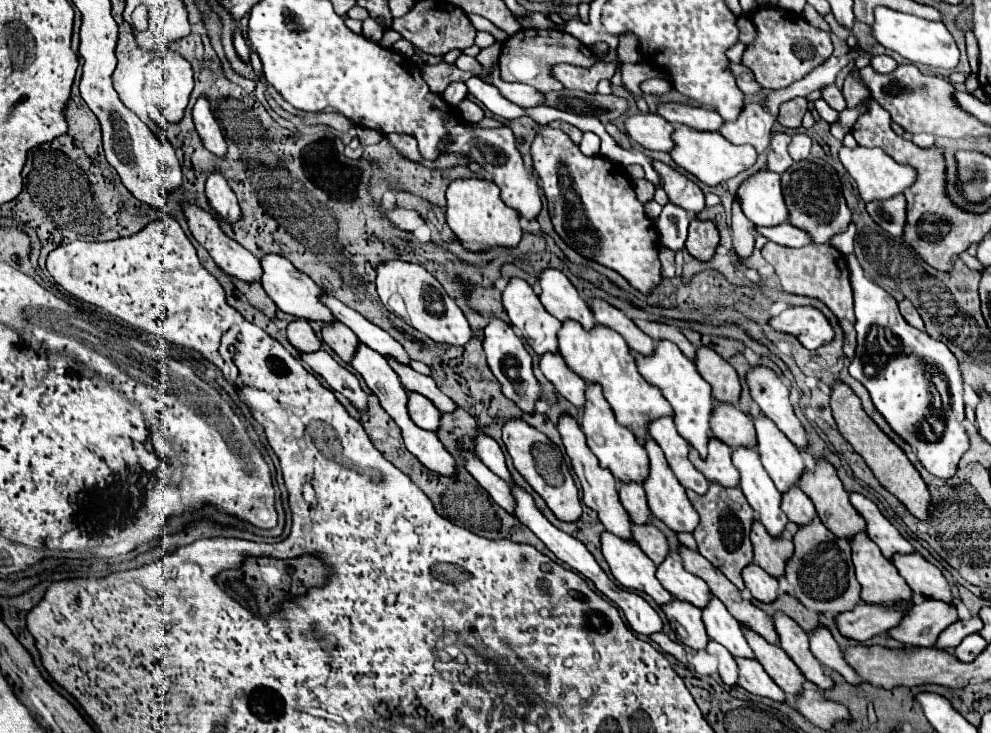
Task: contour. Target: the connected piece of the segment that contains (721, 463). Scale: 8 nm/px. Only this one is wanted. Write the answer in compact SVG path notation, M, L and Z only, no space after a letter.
M716 437L708 439L708 455L700 457L700 453L690 447L690 461L694 467L708 479L722 483L724 487L736 487L738 485L738 471L732 465L732 449L722 443Z

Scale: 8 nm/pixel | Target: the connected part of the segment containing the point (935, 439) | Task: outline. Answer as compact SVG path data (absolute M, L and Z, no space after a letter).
M854 253L846 255L846 263L854 291L858 331L858 347L850 363L850 375L870 391L876 409L914 447L922 465L932 475L948 479L968 449L968 437L960 425L964 419L964 401L956 357L944 343L906 323L896 299L864 275Z

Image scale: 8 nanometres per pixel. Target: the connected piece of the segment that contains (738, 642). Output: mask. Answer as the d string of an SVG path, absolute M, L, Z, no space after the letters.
M710 595L708 605L702 607L702 623L706 625L708 637L724 645L734 657L754 657L742 635L740 623L728 613L718 597Z

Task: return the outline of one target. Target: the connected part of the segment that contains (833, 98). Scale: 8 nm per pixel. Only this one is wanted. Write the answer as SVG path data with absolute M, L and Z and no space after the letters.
M835 83L827 85L821 89L822 98L836 111L842 111L846 109L846 101L842 91L836 86Z

